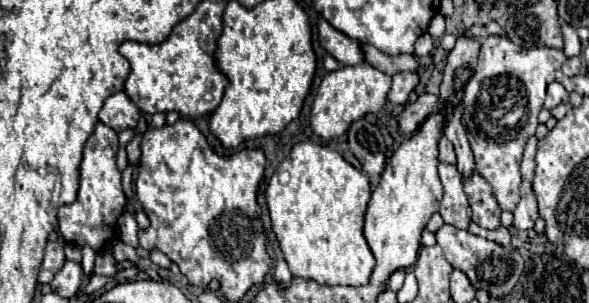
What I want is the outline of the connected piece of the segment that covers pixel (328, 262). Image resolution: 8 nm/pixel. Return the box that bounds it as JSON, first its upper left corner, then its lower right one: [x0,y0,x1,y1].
[265,141,375,287]

